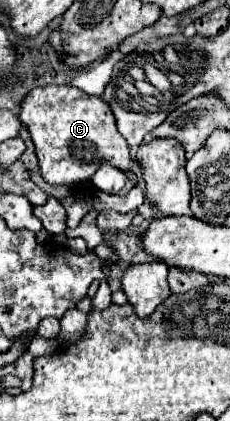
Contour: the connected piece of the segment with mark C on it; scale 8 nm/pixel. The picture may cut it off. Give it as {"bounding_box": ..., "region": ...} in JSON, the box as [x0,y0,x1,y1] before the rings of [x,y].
{"bounding_box":[17,85,139,185],"region":[[[67,85],[35,87],[21,101],[21,113],[17,117],[31,133],[39,171],[51,185],[77,185],[89,181],[103,163],[111,163],[123,171],[139,169],[139,163],[131,161],[129,147],[115,129],[115,117],[111,117],[101,97],[87,95]]]}

